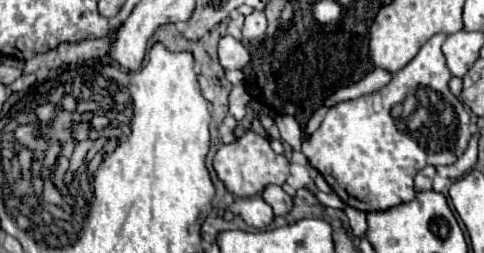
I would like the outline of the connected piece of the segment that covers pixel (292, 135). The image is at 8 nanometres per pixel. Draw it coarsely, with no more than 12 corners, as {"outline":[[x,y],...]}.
{"outline":[[288,114],[276,117],[280,136],[294,150],[300,150],[302,130]]}

